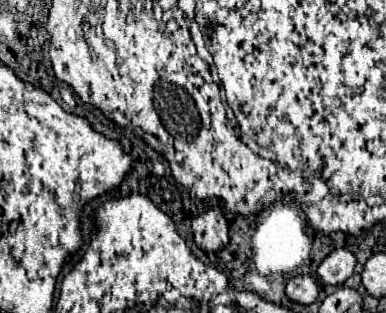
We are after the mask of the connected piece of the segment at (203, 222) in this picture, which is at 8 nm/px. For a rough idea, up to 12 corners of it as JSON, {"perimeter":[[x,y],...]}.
{"perimeter":[[221,209],[193,219],[197,247],[207,253],[229,245]]}

